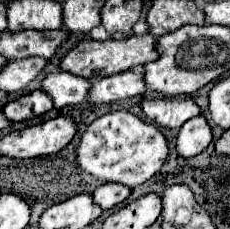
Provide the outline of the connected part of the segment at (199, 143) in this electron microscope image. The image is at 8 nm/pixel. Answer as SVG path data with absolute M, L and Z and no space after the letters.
M197 115L195 119L189 119L177 135L177 151L181 157L195 157L199 155L203 149L207 149L207 145L211 143L213 135L211 129L205 121L203 115Z

